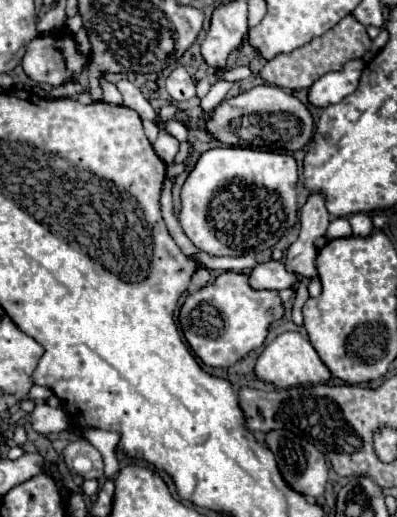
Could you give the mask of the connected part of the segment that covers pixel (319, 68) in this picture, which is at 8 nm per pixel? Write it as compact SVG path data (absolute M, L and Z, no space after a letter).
M346 16L334 28L330 28L330 32L316 36L302 48L296 48L294 52L288 52L288 54L278 54L274 56L274 60L268 60L266 66L260 70L260 76L268 84L288 88L288 90L310 88L318 78L322 78L332 70L340 70L348 60L362 58L370 50L370 46L372 46L372 40L368 38L366 28L354 16Z

